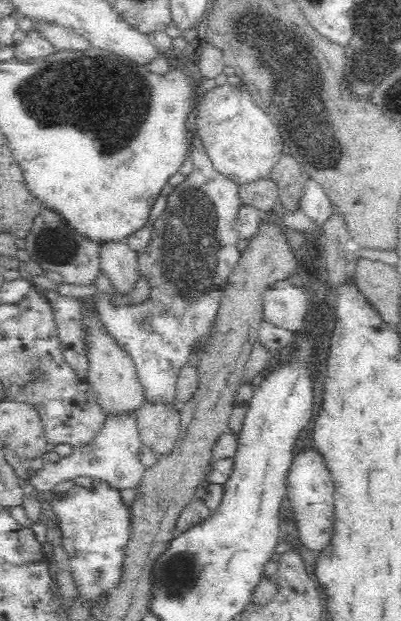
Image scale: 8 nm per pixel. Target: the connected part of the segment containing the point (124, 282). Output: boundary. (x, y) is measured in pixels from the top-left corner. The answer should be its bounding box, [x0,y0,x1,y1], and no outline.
[101,242,139,296]

